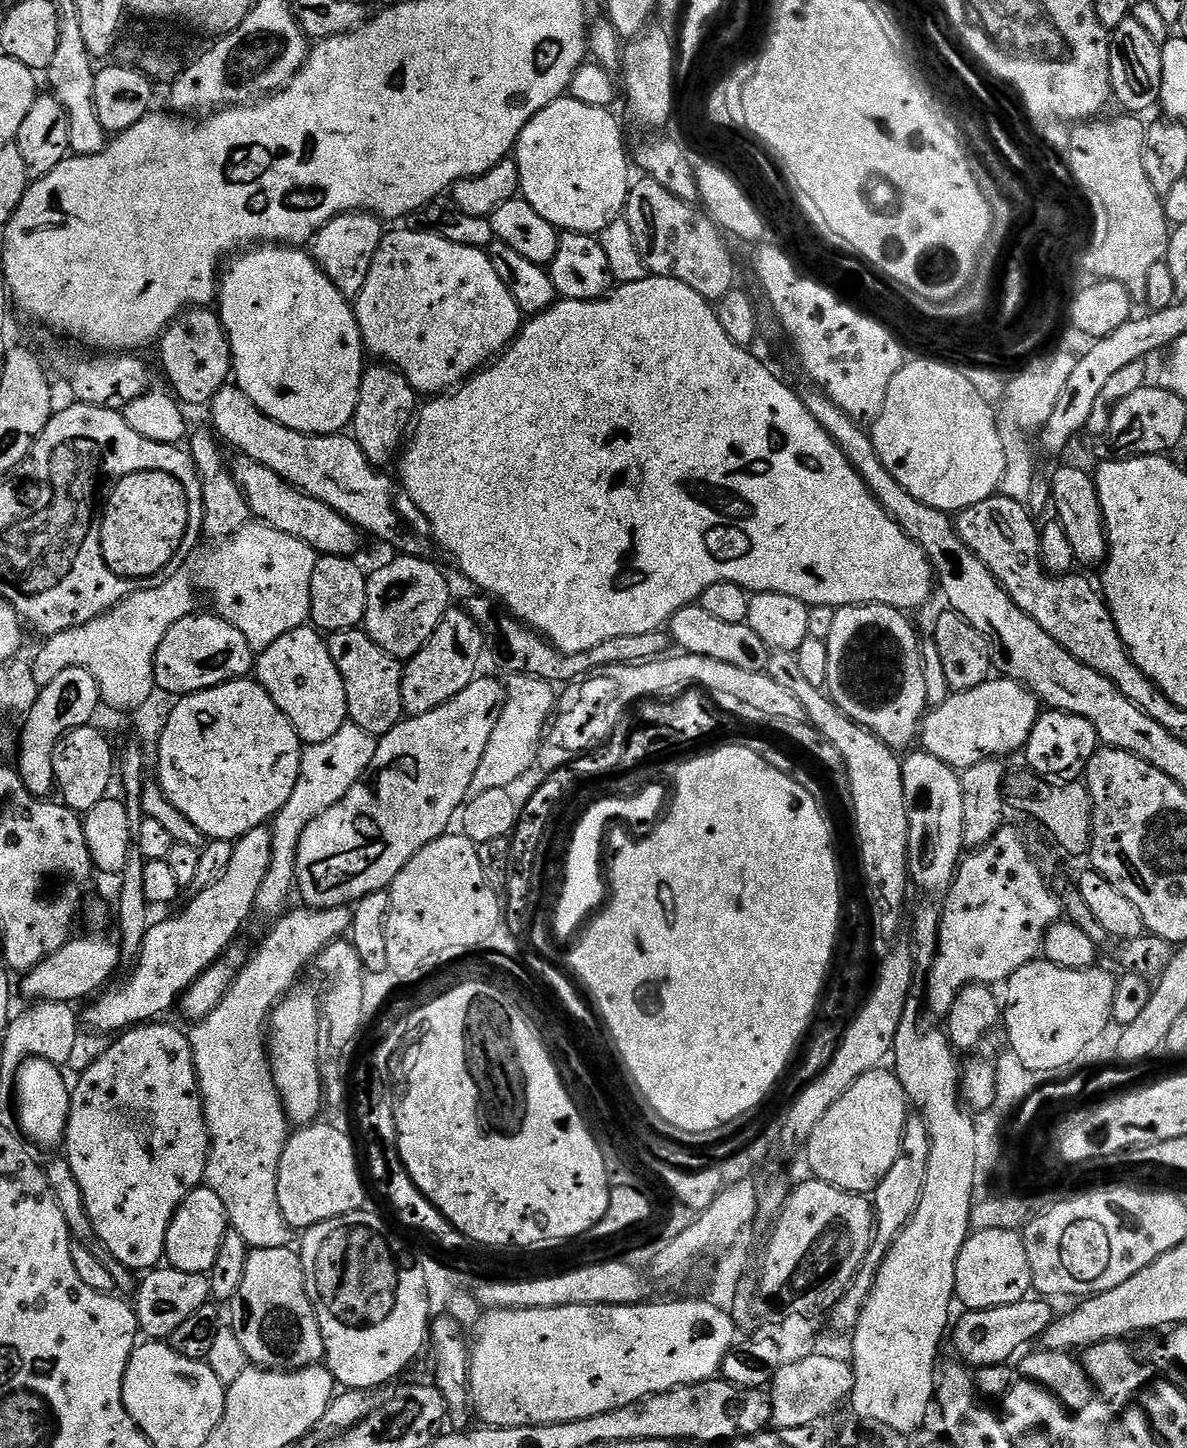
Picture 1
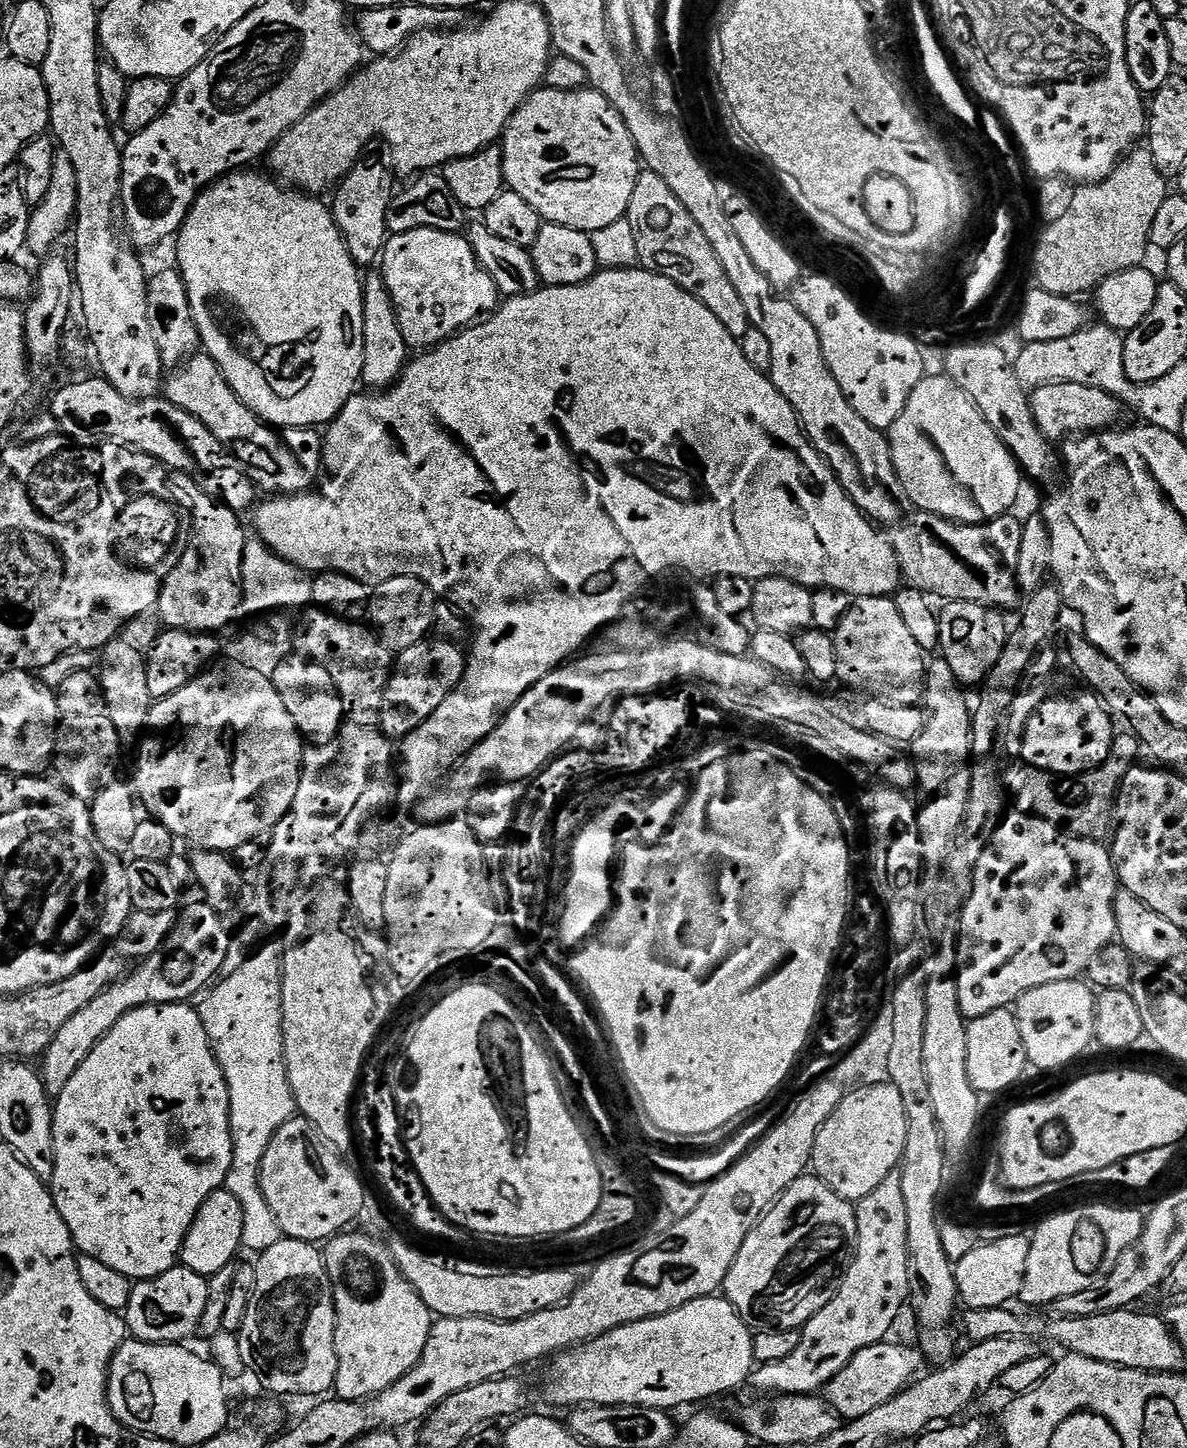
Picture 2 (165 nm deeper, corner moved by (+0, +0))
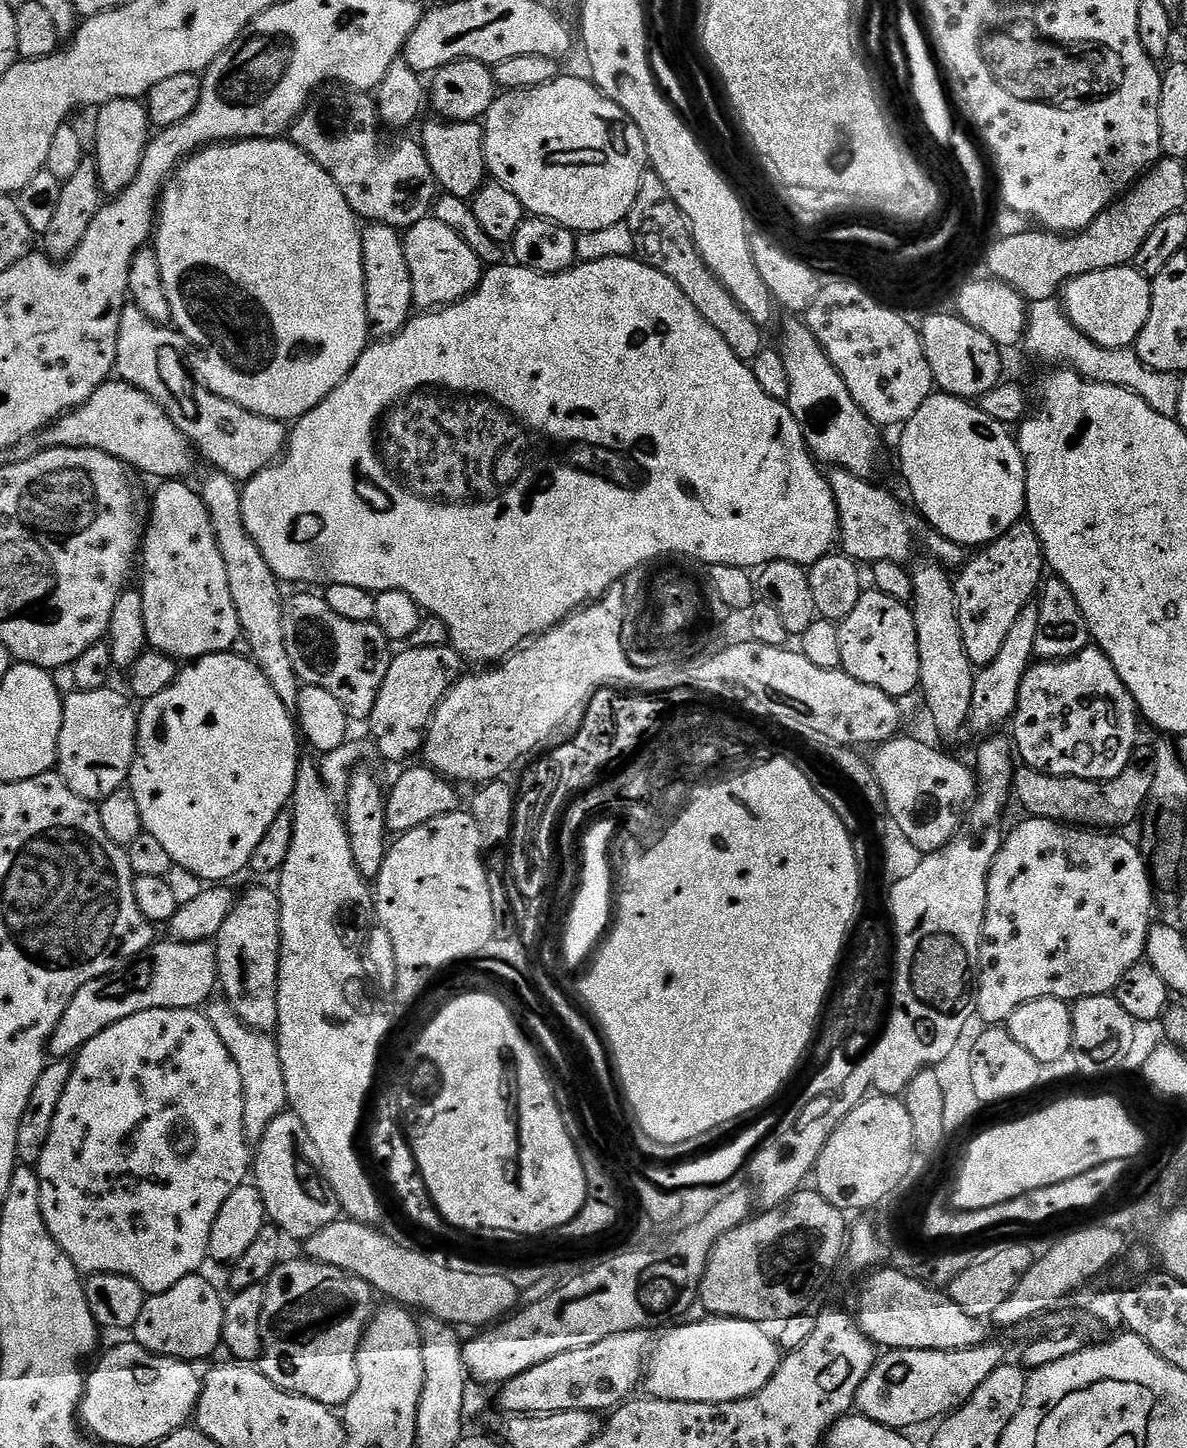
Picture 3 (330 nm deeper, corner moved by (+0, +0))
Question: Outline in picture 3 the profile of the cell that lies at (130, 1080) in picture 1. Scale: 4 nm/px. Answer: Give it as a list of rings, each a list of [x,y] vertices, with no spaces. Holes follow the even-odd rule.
[[[163,1008],[162,1010],[146,1010],[142,1014],[130,1014],[130,1018],[122,1018],[122,1022],[118,1022],[114,1026],[102,1030],[102,1034],[98,1034],[98,1038],[90,1038],[90,1042],[86,1042],[86,1046],[80,1049],[78,1055],[75,1057],[74,1063],[71,1065],[71,1070],[72,1077],[68,1079],[66,1094],[62,1094],[62,1102],[58,1102],[58,1110],[54,1114],[50,1138],[42,1150],[42,1158],[38,1165],[40,1205],[42,1206],[42,1218],[46,1222],[48,1233],[52,1235],[54,1242],[58,1242],[58,1246],[67,1254],[70,1262],[74,1262],[74,1266],[81,1274],[91,1274],[94,1272],[122,1274],[126,1278],[134,1278],[134,1282],[138,1282],[138,1286],[142,1286],[142,1290],[146,1294],[155,1294],[170,1290],[170,1286],[178,1286],[178,1282],[182,1282],[182,1278],[197,1275],[203,1269],[200,1267],[203,1266],[204,1260],[207,1261],[209,1259],[210,1230],[214,1230],[214,1218],[218,1218],[218,1210],[222,1210],[222,1202],[226,1202],[226,1198],[230,1198],[230,1194],[234,1194],[234,1190],[238,1190],[241,1184],[245,1183],[250,1176],[250,1148],[248,1152],[250,1141],[244,1135],[245,1099],[242,1074],[238,1070],[238,1062],[234,1062],[230,1050],[222,1042],[222,1038],[218,1034],[218,1030],[214,1030],[214,1026],[209,1022],[207,1015],[203,1011],[195,1008]]]

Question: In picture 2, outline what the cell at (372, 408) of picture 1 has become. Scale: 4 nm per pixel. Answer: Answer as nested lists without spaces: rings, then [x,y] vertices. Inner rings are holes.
[[[369,271],[363,277],[362,290],[362,374],[361,381],[369,384],[372,390],[387,390],[399,380],[408,365],[410,349],[406,338],[402,338],[402,329],[398,326],[398,314],[386,290],[386,282],[379,271]]]

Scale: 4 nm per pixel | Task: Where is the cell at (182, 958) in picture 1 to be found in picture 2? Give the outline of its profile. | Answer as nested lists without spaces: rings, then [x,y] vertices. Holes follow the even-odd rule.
[[[206,902],[199,903],[183,909],[184,916],[182,912],[175,932],[168,937],[160,951],[135,965],[136,973],[133,976],[132,973],[125,975],[123,980],[90,1002],[86,1010],[78,1010],[78,1014],[74,1014],[74,1018],[62,1026],[58,1038],[50,1042],[42,1057],[42,1079],[49,1097],[55,1098],[62,1094],[66,1082],[74,1078],[74,1070],[86,1062],[90,1050],[94,1050],[94,1046],[106,1033],[114,1030],[116,1023],[126,1013],[147,1004],[183,1004],[191,1001],[191,996],[199,997],[219,977],[222,962],[226,962],[226,954],[234,942],[234,936],[228,933],[224,925],[225,917],[221,913],[215,912]]]

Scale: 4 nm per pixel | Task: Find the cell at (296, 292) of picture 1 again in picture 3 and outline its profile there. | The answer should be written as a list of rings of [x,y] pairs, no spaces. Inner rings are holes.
[[[291,139],[221,142],[193,151],[162,189],[158,219],[154,225],[154,247],[162,286],[170,302],[171,323],[187,343],[189,340],[200,351],[190,360],[190,368],[197,381],[223,400],[281,422],[295,422],[322,403],[348,377],[350,370],[354,370],[358,358],[362,358],[370,343],[361,231],[358,217],[350,210],[350,202],[346,202],[346,194],[338,190],[338,182],[334,182],[334,178],[330,178],[330,174]]]

